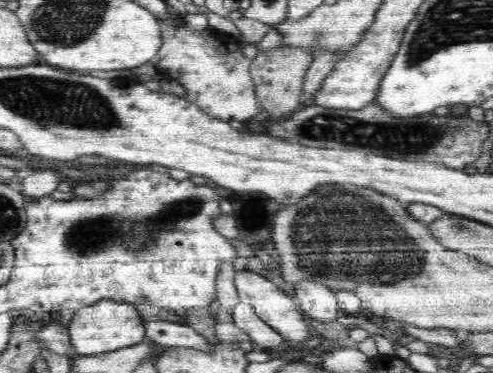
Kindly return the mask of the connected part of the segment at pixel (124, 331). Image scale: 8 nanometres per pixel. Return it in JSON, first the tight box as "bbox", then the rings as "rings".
{"bbox":[68,300,145,356],"rings":[[[101,300],[77,310],[68,323],[70,344],[81,356],[96,356],[119,348],[128,348],[145,341],[145,321],[139,316],[133,304]]]}

